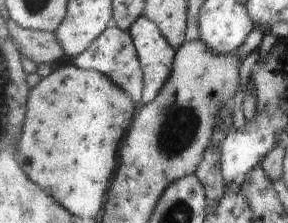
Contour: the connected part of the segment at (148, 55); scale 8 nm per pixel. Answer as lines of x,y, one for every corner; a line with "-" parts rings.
139,16
128,28
143,68
143,105
155,101
167,84
175,64
176,48
161,34
160,27
146,16

